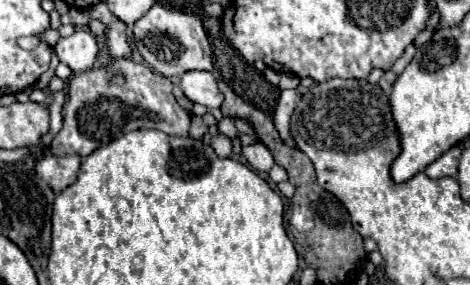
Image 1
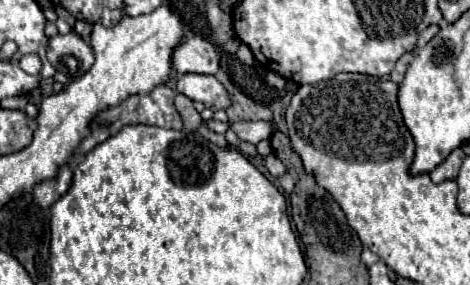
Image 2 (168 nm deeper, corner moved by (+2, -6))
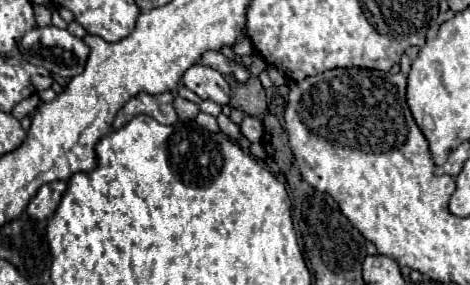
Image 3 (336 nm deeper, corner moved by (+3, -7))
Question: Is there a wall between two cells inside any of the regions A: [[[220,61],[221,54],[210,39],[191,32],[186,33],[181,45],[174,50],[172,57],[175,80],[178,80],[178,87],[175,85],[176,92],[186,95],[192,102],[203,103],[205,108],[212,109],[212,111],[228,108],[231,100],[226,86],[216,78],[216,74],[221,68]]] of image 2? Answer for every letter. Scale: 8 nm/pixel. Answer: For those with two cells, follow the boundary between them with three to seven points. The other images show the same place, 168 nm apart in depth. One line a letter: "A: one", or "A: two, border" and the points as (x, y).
A: two, border (215, 76), (199, 72), (186, 72), (176, 77)

